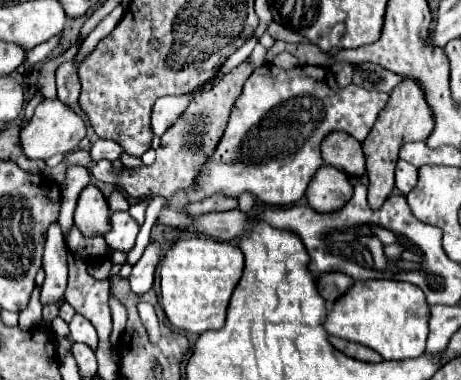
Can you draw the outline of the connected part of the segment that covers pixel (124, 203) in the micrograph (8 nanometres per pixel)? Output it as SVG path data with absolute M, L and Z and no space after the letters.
M115 188L115 190L111 192L111 196L107 198L107 202L109 202L111 212L115 212L115 210L127 210L127 208L129 208L129 200L125 198L125 194L123 194L119 188Z

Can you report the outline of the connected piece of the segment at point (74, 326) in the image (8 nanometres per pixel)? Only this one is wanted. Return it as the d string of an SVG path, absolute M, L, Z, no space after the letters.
M75 314L73 320L69 322L69 330L71 330L71 340L73 342L89 344L93 350L97 348L97 332L95 332L93 324L85 316Z

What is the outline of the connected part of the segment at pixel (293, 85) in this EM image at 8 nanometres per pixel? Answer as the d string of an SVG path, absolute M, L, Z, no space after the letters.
M273 64L259 66L247 78L241 96L235 100L227 128L225 128L215 152L201 166L193 188L185 190L185 192L177 192L169 200L169 206L185 208L187 204L191 204L193 200L199 200L199 198L209 198L215 194L239 198L245 192L249 192L257 200L261 200L265 204L273 204L273 206L295 204L299 198L303 198L311 176L323 164L321 152L319 152L321 140L333 130L343 130L343 132L349 132L353 138L359 138L359 142L363 142L367 138L367 134L371 132L379 112L385 108L387 100L389 100L389 94L369 92L355 84L349 84L347 88L339 88L333 72L329 68L297 66L293 70L281 70Z

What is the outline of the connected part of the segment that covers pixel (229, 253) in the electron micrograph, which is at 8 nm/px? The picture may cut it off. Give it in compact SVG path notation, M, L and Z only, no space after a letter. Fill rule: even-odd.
M205 236L177 240L165 252L161 266L159 266L159 276L161 276L159 302L161 302L169 322L175 328L185 330L185 332L193 332L193 334L203 334L207 330L219 330L225 324L225 312L229 306L229 298L231 298L231 292L243 274L243 264L245 264L243 252L237 246L233 246L231 242L219 242L219 240L205 238Z

